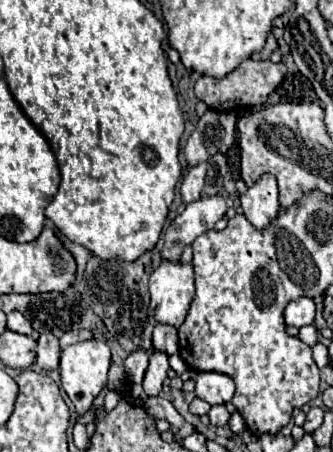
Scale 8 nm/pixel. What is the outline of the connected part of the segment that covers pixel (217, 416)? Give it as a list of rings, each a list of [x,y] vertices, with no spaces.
[[[213,406],[209,412],[209,420],[211,420],[211,426],[227,426],[227,422],[229,422],[227,408],[225,406]]]

